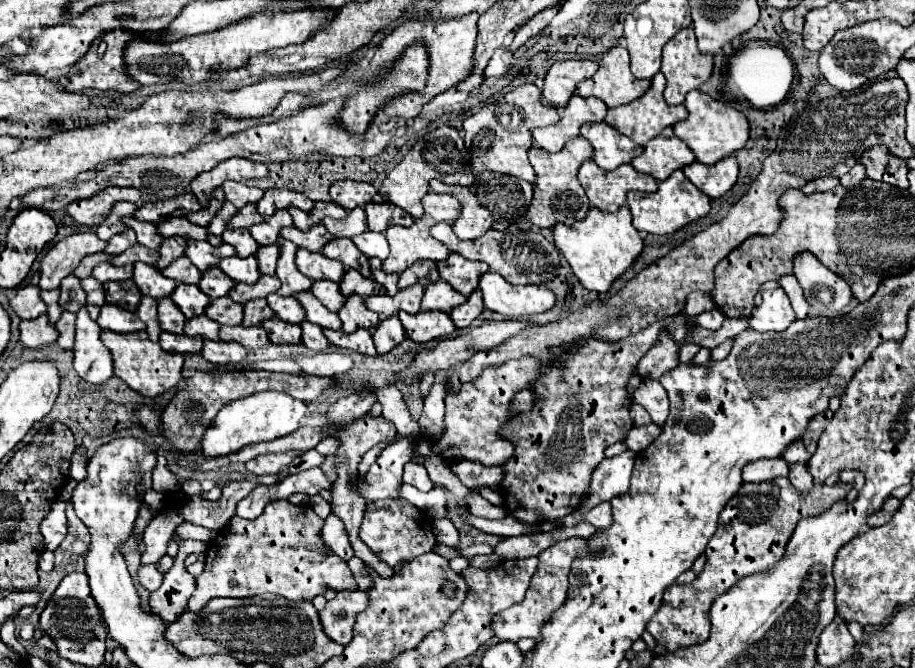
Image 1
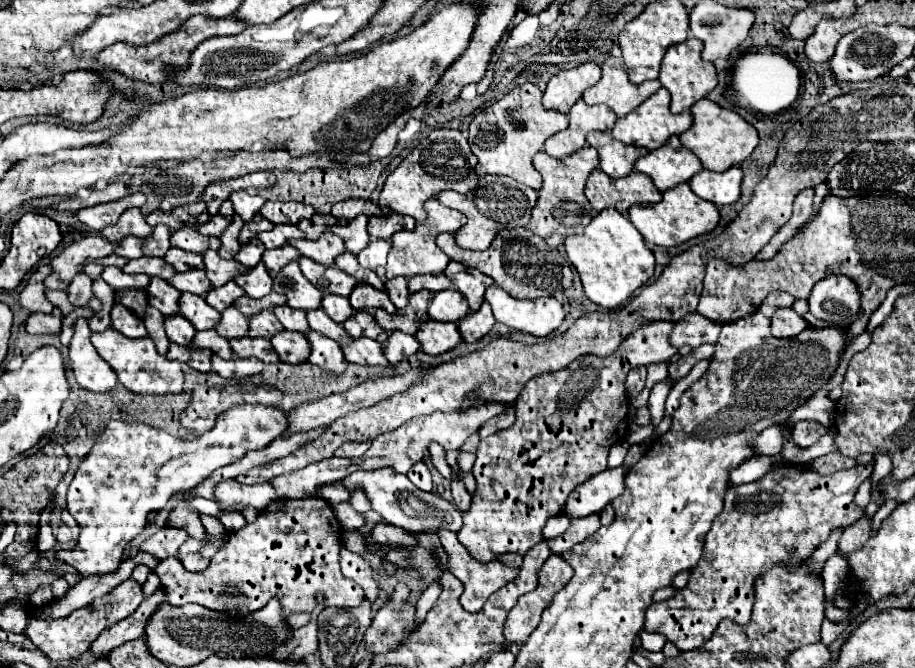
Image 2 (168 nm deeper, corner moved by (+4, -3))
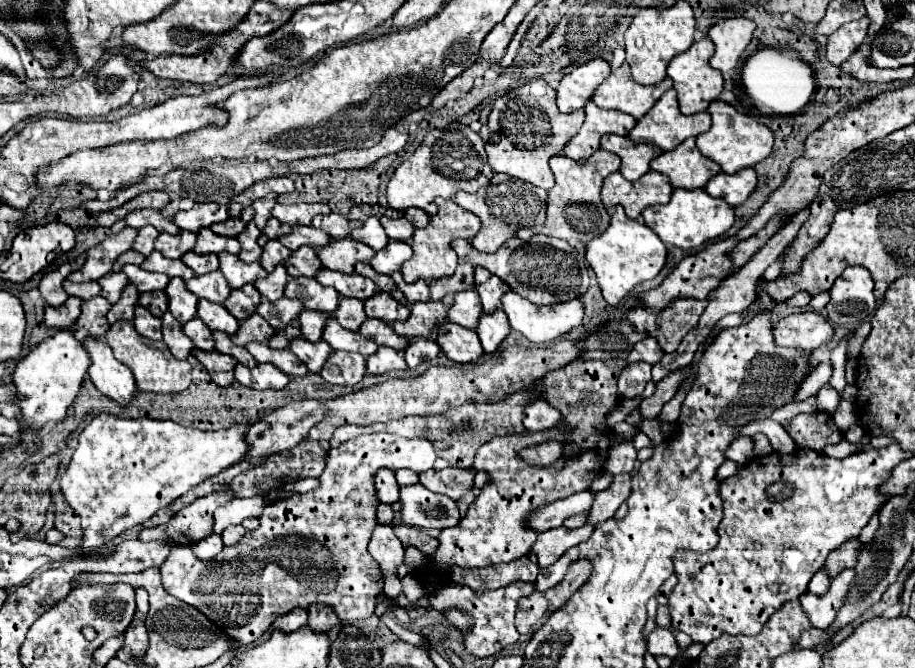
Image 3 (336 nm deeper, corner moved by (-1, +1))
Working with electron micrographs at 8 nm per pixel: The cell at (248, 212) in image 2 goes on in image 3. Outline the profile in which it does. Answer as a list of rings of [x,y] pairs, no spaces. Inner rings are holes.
[[[265,197],[265,199],[255,199],[253,201],[253,209],[255,209],[255,215],[253,215],[253,223],[263,229],[267,219],[271,217],[271,209],[275,205],[275,199],[273,197]]]

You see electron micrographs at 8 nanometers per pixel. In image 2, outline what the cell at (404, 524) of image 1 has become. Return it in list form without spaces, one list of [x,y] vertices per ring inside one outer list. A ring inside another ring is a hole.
[[[376,525],[372,539],[380,545],[380,547],[414,547],[416,539],[414,535],[410,535],[408,531],[400,531],[400,527],[392,527],[392,525]]]

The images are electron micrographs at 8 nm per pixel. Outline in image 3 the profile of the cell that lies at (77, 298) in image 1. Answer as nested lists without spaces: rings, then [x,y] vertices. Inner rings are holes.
[[[109,273],[109,275],[103,275],[101,279],[97,279],[97,283],[101,285],[101,295],[105,299],[109,299],[109,303],[117,303],[123,287],[127,285],[127,275],[125,273]]]

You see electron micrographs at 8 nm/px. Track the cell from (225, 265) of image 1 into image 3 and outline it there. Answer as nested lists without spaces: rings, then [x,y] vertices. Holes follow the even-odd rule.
[[[277,265],[267,277],[257,279],[253,283],[253,287],[261,293],[261,297],[265,297],[269,301],[277,301],[279,297],[283,297],[285,283],[287,283],[287,271],[283,265]]]

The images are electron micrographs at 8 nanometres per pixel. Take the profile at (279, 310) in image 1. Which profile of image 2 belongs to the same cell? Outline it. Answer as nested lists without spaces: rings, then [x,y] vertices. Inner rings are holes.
[[[276,307],[274,315],[280,319],[280,323],[288,329],[288,331],[298,331],[298,333],[308,333],[308,321],[306,321],[306,313],[304,311],[296,311],[296,309],[288,309],[284,307]]]

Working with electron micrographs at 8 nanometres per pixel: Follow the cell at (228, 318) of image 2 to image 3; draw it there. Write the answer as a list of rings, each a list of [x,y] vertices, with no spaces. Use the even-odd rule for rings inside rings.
[[[253,313],[249,319],[245,319],[245,323],[239,323],[237,333],[231,337],[231,341],[235,345],[245,347],[249,341],[259,341],[259,343],[267,343],[267,339],[275,333],[273,327],[269,327],[269,323],[265,323],[265,319],[257,313]]]

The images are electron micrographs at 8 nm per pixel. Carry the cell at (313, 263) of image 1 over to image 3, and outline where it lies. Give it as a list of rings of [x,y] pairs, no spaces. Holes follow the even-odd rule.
[[[321,267],[321,271],[317,271],[315,279],[321,285],[329,285],[333,289],[337,289],[343,297],[355,297],[355,299],[369,299],[371,295],[377,293],[377,285],[371,279],[359,277],[359,275],[341,275],[335,271],[329,271],[327,267]]]

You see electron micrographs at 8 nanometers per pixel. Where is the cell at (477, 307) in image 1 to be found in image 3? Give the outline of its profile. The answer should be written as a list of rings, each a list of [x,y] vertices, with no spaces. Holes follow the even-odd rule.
[[[497,309],[495,313],[489,313],[489,315],[483,315],[479,319],[479,325],[477,325],[477,335],[481,339],[481,345],[487,353],[493,353],[497,351],[499,343],[509,335],[509,321],[507,321],[507,315],[503,313],[503,309]]]

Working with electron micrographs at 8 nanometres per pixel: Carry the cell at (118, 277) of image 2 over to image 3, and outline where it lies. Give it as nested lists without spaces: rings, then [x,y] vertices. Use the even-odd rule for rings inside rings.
[[[123,265],[123,273],[137,287],[137,291],[157,291],[169,283],[169,277],[163,273],[149,273],[137,265]]]

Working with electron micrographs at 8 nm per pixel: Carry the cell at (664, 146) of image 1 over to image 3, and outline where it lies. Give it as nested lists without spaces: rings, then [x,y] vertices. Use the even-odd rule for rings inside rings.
[[[693,137],[679,143],[673,151],[665,151],[653,159],[651,169],[667,175],[671,185],[681,189],[703,189],[705,183],[721,171],[715,161],[699,153]]]

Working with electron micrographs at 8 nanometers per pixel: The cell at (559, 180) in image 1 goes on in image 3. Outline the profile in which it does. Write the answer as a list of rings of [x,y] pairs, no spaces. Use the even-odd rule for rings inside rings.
[[[597,149],[585,161],[575,161],[565,155],[555,155],[553,159],[549,159],[549,167],[555,175],[555,187],[549,189],[547,219],[541,225],[541,233],[553,235],[557,239],[577,239],[583,243],[601,235],[609,225],[609,213],[599,199],[601,183],[609,173],[619,171],[619,165],[621,159],[605,149]]]

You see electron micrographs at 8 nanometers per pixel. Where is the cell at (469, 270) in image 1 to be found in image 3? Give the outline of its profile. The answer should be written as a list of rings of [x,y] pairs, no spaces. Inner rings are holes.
[[[475,267],[475,289],[481,297],[483,313],[493,313],[501,305],[501,295],[509,291],[509,287],[499,277],[485,271],[483,267]]]

